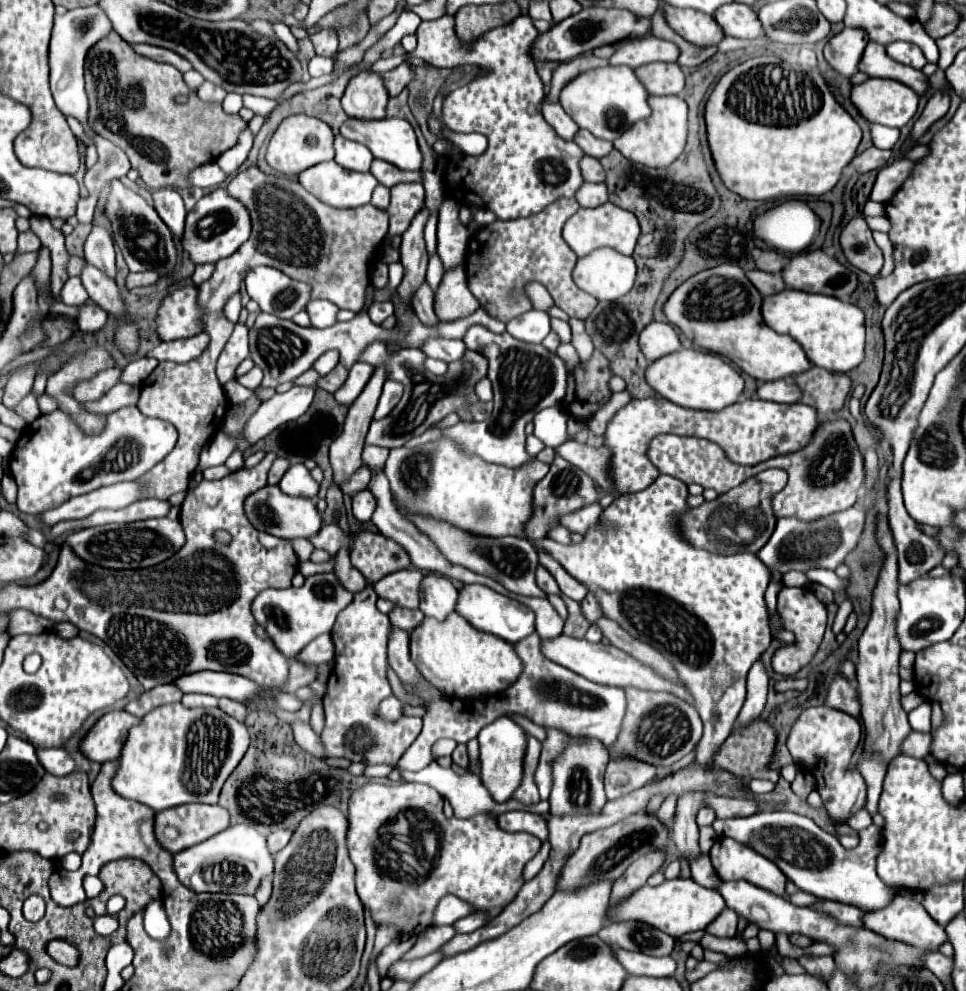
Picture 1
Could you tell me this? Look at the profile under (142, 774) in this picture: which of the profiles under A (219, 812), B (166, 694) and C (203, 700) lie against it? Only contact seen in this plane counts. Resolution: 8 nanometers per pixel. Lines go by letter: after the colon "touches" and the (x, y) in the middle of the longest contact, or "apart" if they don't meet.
A: touches (182, 804)
B: touches (160, 706)
C: touches (187, 705)

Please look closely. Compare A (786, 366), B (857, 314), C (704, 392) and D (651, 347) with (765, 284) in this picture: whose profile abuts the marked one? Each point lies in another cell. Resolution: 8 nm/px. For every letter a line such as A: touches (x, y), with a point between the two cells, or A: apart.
A: touches (753, 284)
B: touches (775, 293)
C: apart
D: apart

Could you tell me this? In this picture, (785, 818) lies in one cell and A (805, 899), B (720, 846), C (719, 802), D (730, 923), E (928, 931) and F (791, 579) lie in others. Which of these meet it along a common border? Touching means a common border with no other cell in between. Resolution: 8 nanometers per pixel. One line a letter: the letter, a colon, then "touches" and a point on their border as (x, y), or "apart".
A: touches (809, 893)
B: touches (758, 853)
C: touches (739, 816)
D: apart
E: touches (883, 907)
F: apart

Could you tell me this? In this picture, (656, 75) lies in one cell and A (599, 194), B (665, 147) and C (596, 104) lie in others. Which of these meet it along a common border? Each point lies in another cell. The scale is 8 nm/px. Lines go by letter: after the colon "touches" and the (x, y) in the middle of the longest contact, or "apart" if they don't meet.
A: apart
B: touches (660, 95)
C: touches (641, 81)

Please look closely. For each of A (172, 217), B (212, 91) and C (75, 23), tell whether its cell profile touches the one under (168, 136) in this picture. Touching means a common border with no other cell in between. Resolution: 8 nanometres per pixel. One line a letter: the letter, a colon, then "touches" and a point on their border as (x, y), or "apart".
A: touches (164, 187)
B: touches (204, 100)
C: touches (85, 81)

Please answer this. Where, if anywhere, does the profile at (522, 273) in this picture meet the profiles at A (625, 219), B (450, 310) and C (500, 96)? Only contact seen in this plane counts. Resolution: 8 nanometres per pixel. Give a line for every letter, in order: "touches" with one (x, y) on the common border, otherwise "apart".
A: touches (564, 238)
B: touches (467, 284)
C: touches (535, 213)

